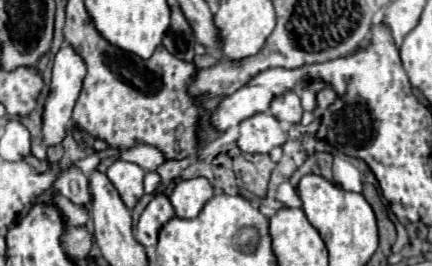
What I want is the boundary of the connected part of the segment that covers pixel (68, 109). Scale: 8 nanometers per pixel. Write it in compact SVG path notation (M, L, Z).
M64 44L56 58L54 58L54 70L52 70L52 84L50 84L50 94L46 98L44 106L44 144L54 146L60 144L66 136L66 126L72 120L72 110L76 104L76 98L82 90L82 80L86 76L86 64L84 60L76 54L76 50L70 44Z

